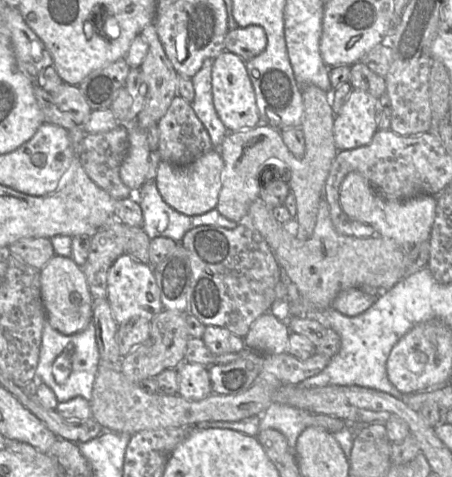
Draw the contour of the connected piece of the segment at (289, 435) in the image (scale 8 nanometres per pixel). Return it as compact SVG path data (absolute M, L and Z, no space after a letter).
M272 403L260 418L259 431L276 429L287 438L290 448L295 452L299 435L310 425L311 412L287 404Z

